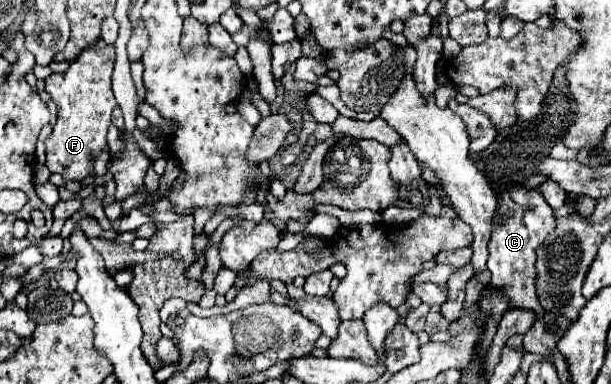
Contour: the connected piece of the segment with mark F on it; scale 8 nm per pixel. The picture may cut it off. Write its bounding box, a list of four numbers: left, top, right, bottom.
[44,39,116,181]

